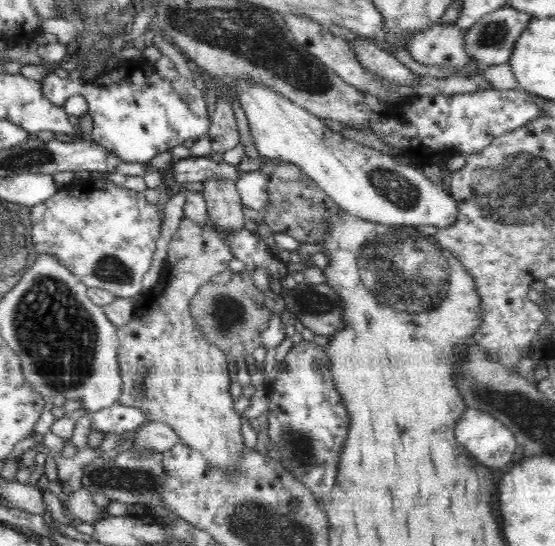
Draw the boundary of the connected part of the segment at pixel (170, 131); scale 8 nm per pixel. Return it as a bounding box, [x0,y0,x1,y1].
[42,57,210,164]

